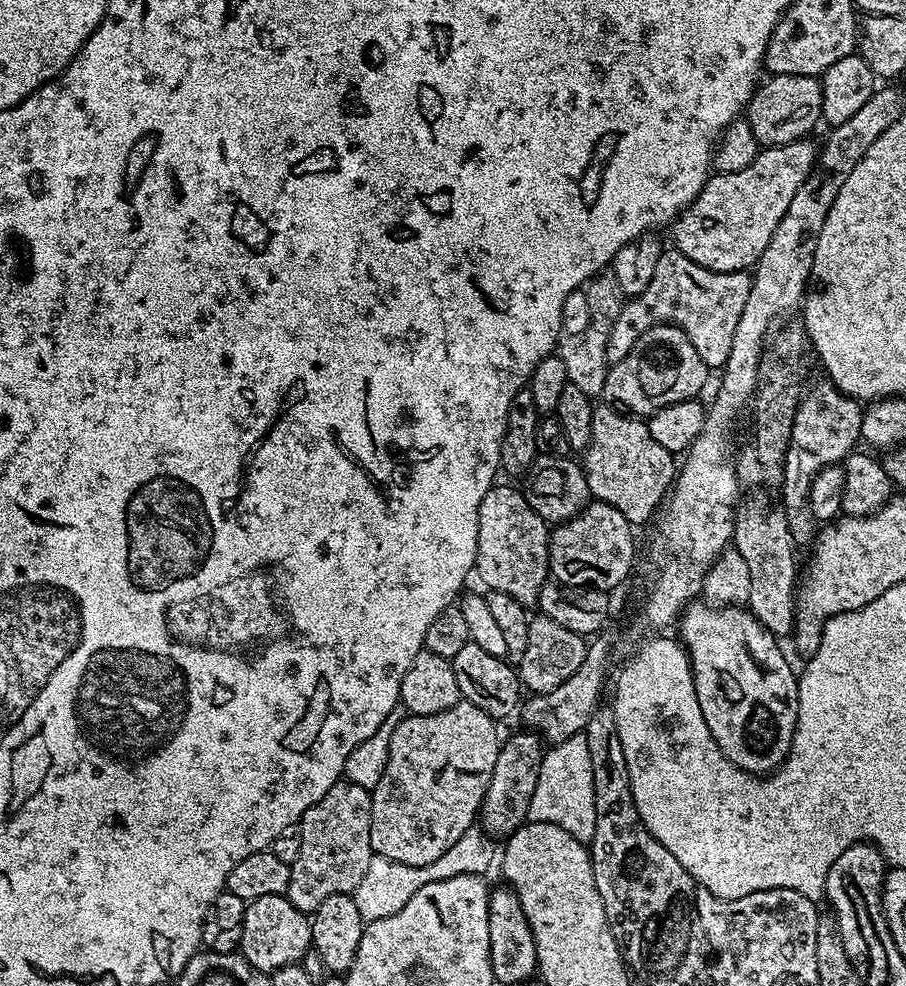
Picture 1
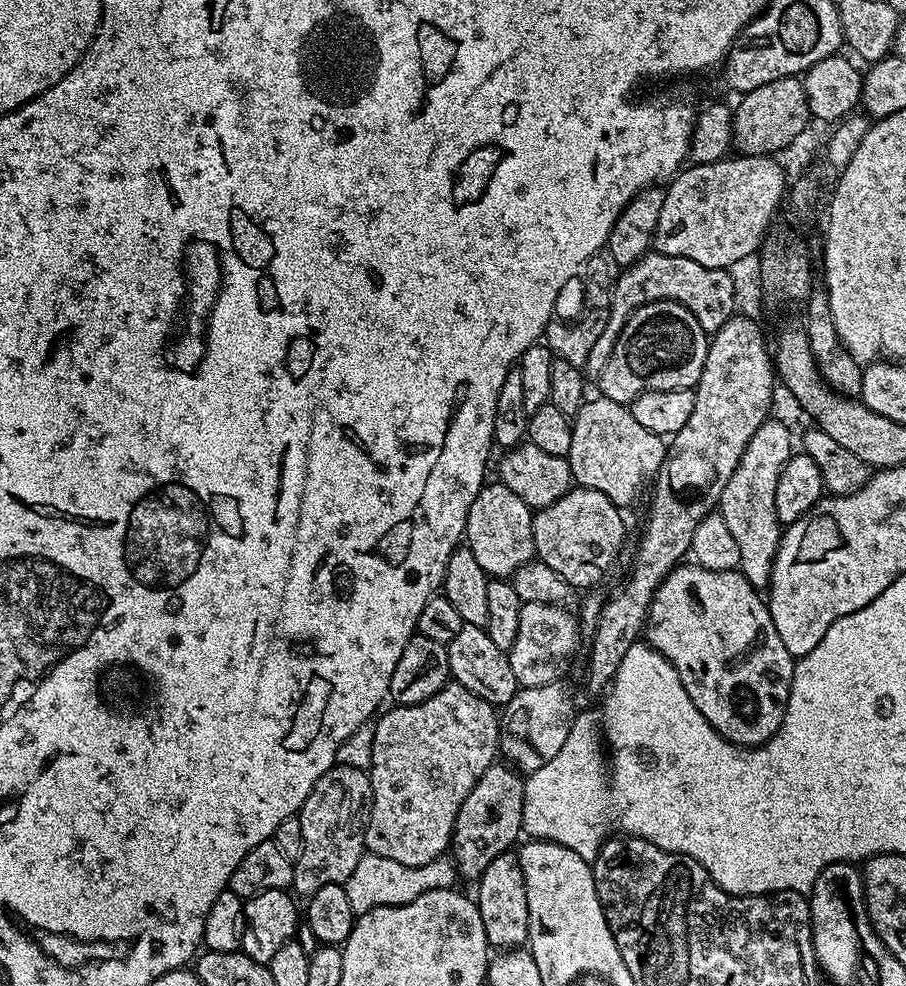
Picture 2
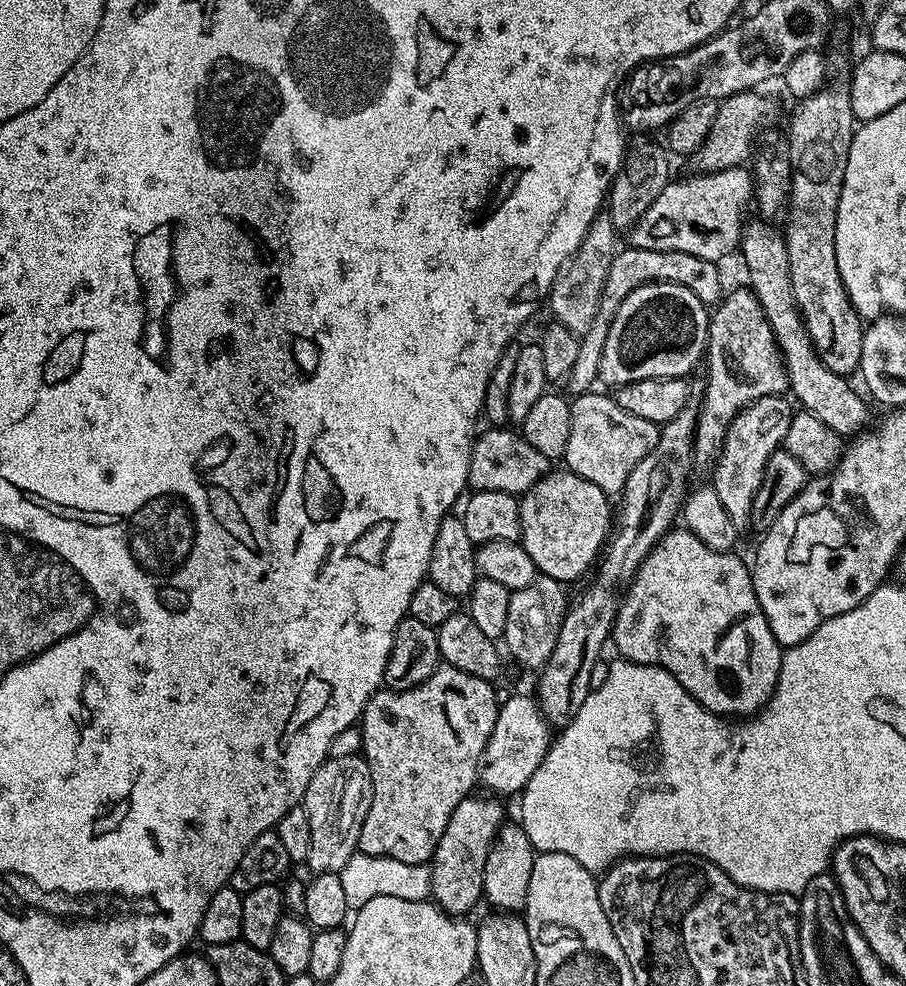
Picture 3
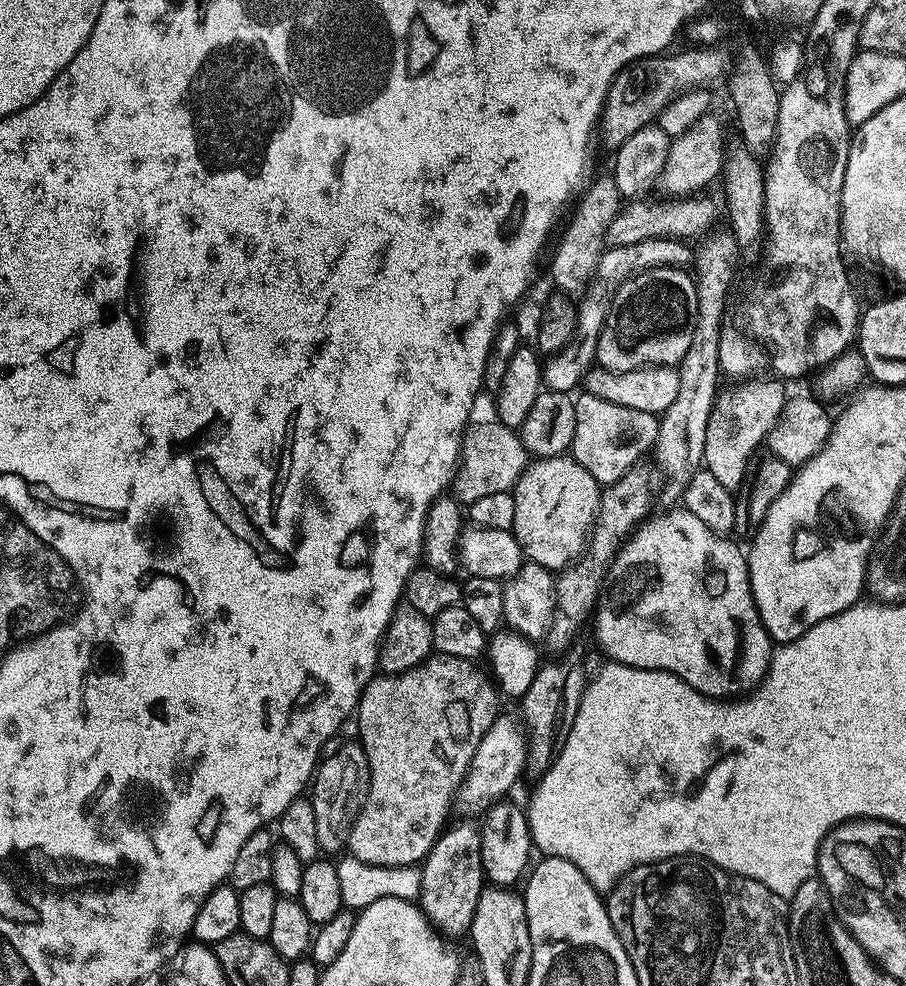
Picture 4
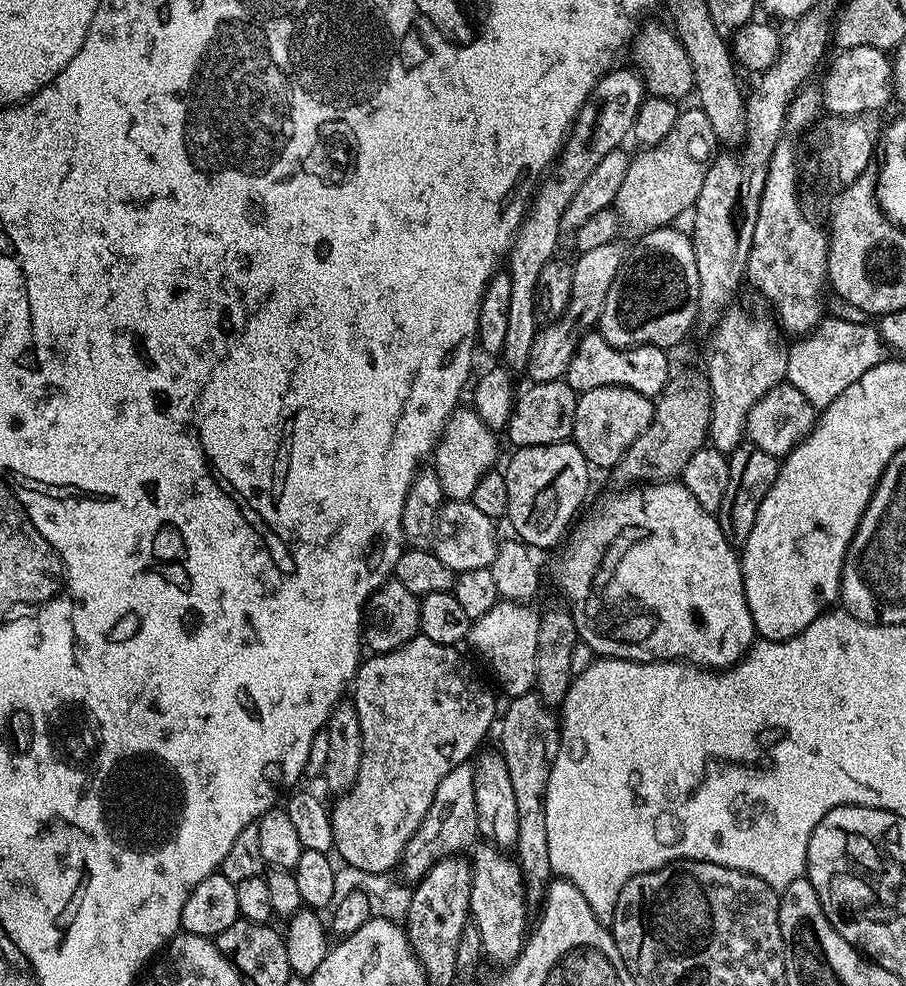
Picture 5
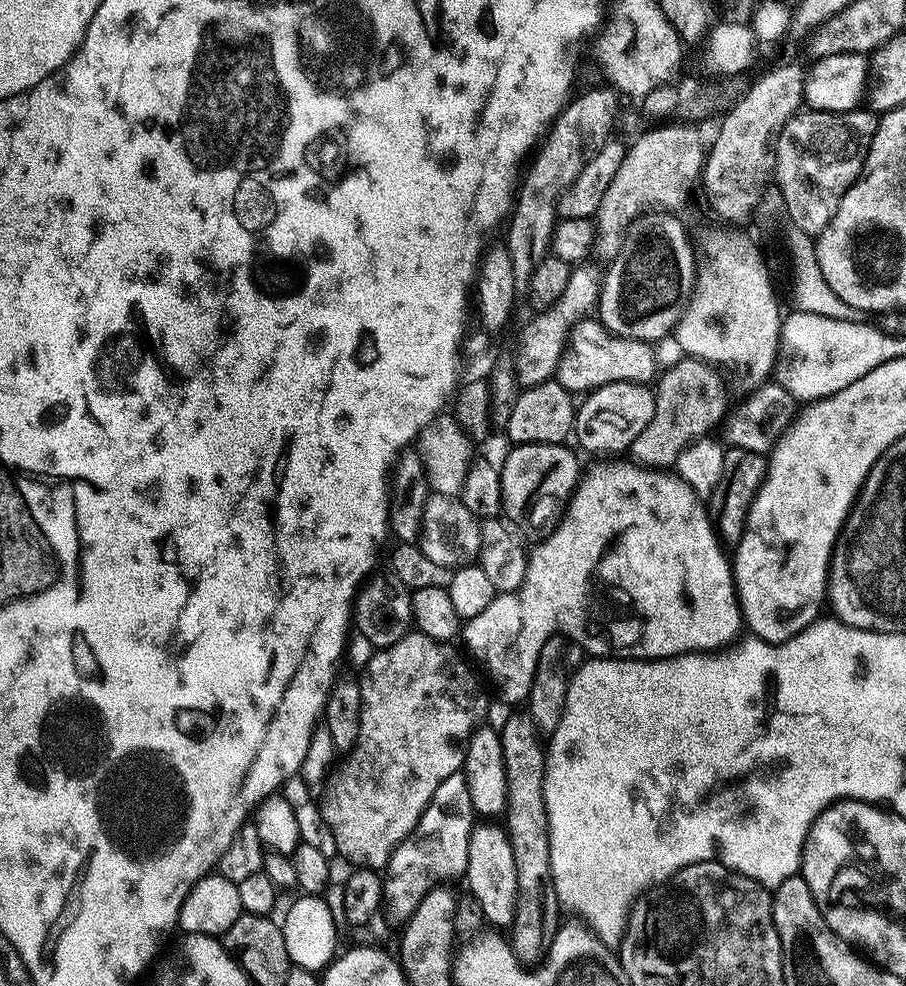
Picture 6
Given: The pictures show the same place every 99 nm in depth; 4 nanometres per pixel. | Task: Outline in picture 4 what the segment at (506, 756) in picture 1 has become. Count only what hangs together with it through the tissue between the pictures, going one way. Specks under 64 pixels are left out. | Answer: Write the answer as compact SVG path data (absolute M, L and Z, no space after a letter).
M474 827L454 828L450 832L445 831L436 837L436 843L428 851L427 856L422 861L420 868L420 894L418 897L418 907L423 912L428 923L441 937L469 935L474 918L474 910L478 906L478 898L485 890L486 877L482 858L480 857L480 834Z

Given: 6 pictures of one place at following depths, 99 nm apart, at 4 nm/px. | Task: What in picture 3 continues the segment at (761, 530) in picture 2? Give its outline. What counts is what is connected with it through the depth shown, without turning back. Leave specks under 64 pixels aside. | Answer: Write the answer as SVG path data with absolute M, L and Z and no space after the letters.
M783 395L762 397L741 410L728 428L720 455L716 457L716 473L710 484L716 489L718 498L722 498L722 506L726 506L726 514L730 514L737 530L749 527L748 515L754 506L754 494L758 494L758 486L762 486L766 462L770 462L774 453L781 451L786 430L790 430L794 408L786 400Z

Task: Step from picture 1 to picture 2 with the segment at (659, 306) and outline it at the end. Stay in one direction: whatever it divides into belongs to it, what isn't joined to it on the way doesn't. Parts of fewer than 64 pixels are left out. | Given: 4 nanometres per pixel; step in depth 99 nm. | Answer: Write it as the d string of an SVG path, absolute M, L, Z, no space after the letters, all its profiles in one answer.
M649 250L644 253L640 260L636 260L632 265L625 267L620 273L618 282L614 286L612 301L608 307L608 321L606 330L602 330L602 335L597 338L594 347L590 350L590 358L586 358L583 371L589 377L599 378L606 362L610 362L610 354L614 350L614 342L618 342L618 334L622 334L622 326L626 326L628 315L635 308L641 308L643 304L649 304L655 300L673 300L682 306L686 306L698 318L702 330L706 333L713 334L730 319L737 311L734 300L734 287L731 282L731 274L723 268L708 268L704 272L668 272L668 259L672 256L666 254L666 258L660 258L660 252Z

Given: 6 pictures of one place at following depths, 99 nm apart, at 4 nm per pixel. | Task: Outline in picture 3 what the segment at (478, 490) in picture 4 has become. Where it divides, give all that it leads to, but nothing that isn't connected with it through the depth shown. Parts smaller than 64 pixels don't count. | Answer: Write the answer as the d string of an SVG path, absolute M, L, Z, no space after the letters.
M481 431L472 445L468 482L475 491L498 490L519 498L530 491L543 476L548 475L550 461L538 454L538 450L534 450L534 446L530 446L530 442L526 442L519 431L488 431L490 432Z

